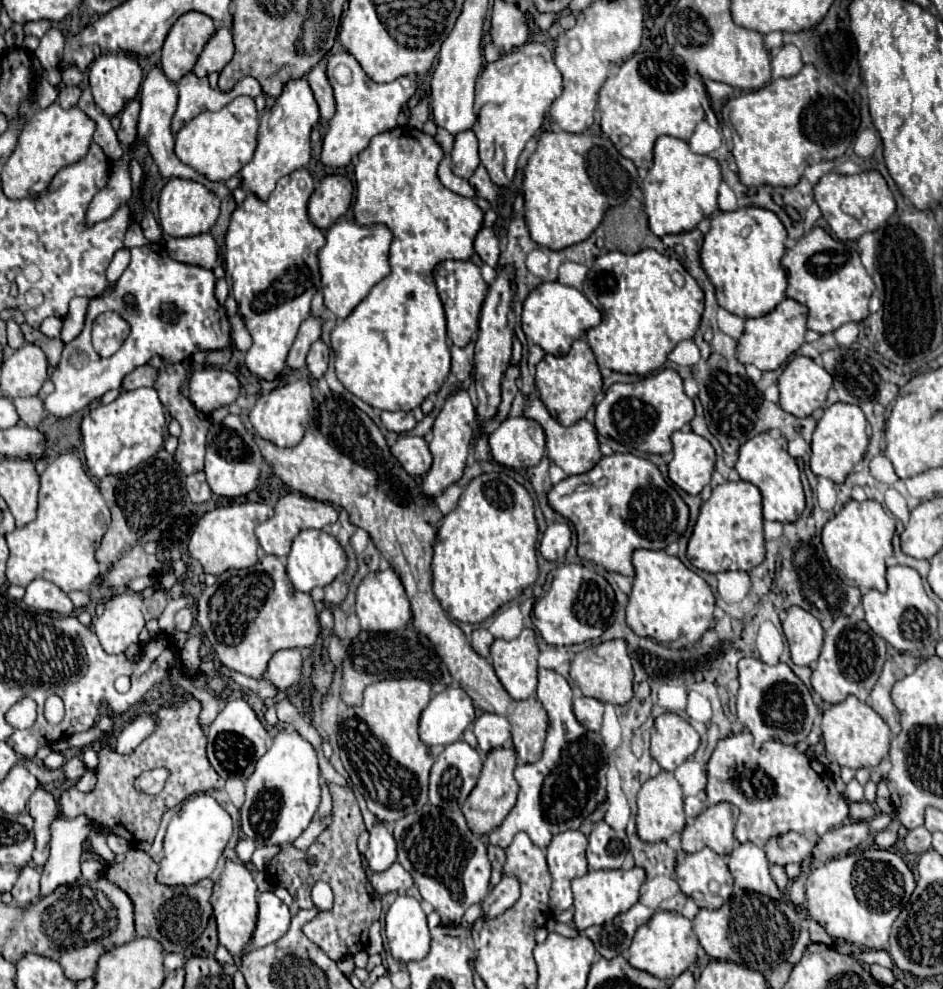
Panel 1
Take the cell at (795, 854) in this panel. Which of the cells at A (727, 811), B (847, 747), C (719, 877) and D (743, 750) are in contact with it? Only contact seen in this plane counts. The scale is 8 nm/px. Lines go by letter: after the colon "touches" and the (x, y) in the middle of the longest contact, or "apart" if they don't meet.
A: apart
B: apart
C: apart
D: touches (789, 831)

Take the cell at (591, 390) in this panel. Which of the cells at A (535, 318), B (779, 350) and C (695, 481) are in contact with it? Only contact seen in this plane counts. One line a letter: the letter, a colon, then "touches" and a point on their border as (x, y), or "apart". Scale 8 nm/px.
A: touches (569, 348)
B: apart
C: apart

